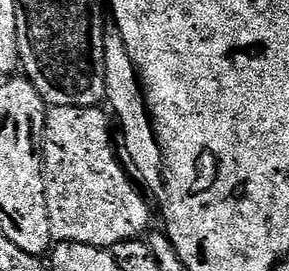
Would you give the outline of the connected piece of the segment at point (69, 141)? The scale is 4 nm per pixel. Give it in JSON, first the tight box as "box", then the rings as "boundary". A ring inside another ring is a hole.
{"box":[42,106,151,248],"boundary":[[[52,106],[46,111],[46,127],[42,133],[42,168],[46,180],[50,236],[55,243],[75,242],[81,246],[112,248],[121,242],[141,239],[145,235],[142,233],[150,226],[151,203],[137,185],[134,187],[130,183],[131,175],[127,167],[118,163],[114,146],[110,143],[111,119],[103,110],[98,106]]]}

